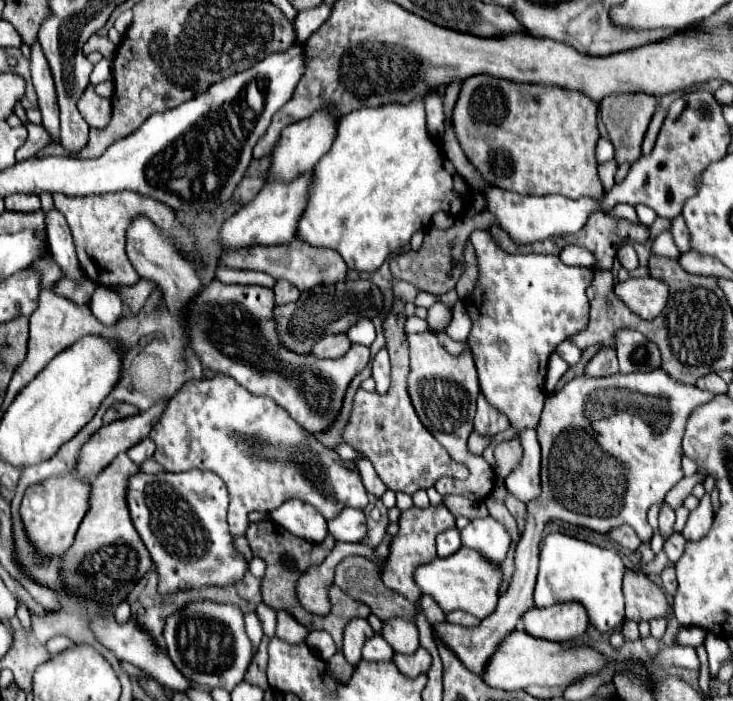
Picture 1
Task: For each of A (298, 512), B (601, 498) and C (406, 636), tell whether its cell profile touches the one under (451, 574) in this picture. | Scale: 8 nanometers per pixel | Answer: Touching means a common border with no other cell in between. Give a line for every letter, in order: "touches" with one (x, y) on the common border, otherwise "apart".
A: apart
B: touches (494, 609)
C: apart

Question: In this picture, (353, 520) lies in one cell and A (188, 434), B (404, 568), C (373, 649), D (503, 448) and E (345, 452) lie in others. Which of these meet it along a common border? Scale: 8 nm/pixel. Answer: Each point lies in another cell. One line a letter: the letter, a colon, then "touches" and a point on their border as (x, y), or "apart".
A: touches (343, 509)
B: apart
C: apart
D: apart
E: apart

